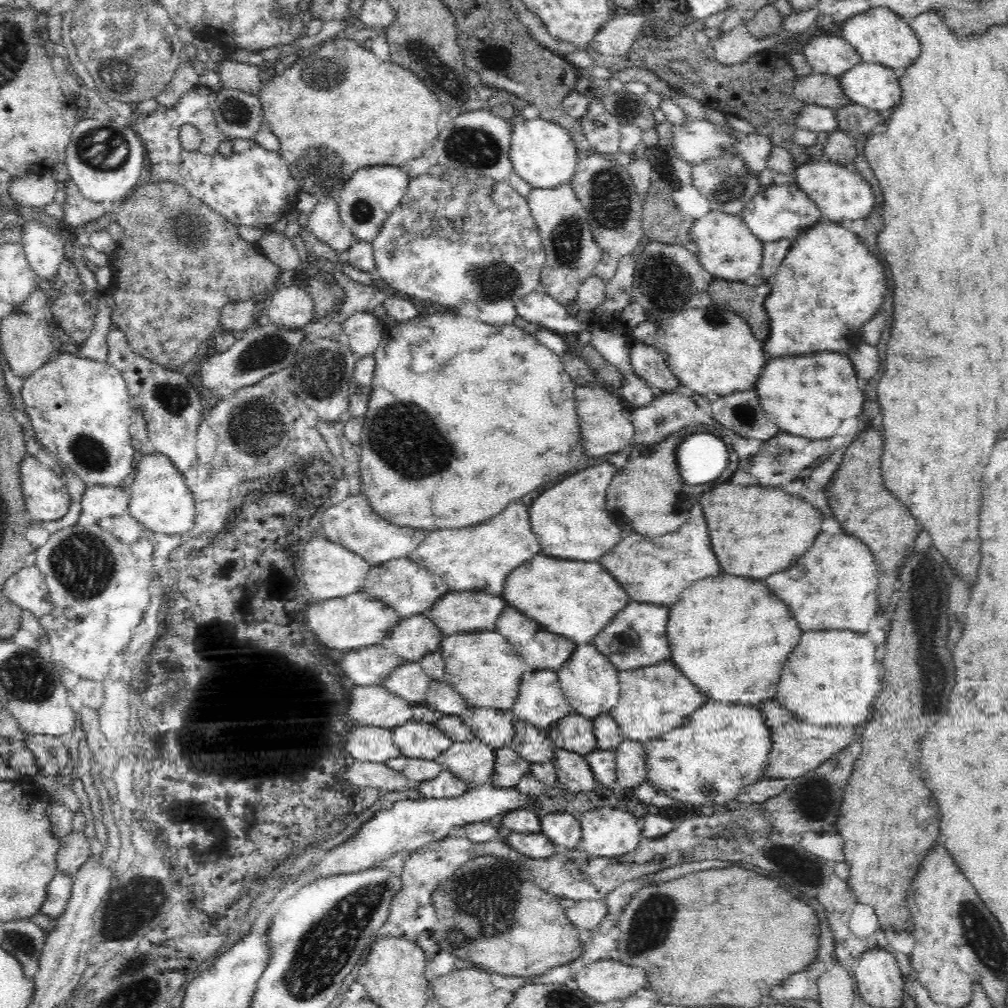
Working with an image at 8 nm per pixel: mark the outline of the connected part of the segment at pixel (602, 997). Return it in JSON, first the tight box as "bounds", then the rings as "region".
{"bounds":[575,960,646,1002],"region":[[[598,960],[578,970],[575,980],[579,989],[598,1002],[622,1000],[639,989],[646,988],[646,974],[615,960]]]}

